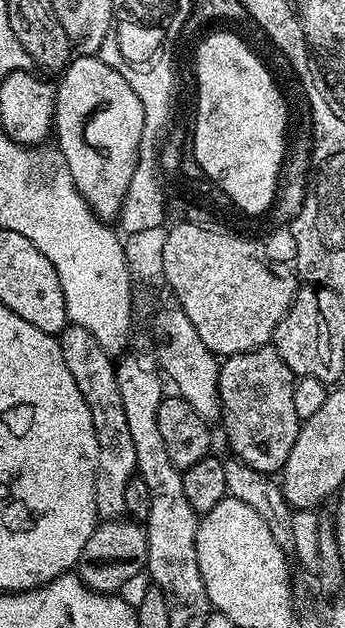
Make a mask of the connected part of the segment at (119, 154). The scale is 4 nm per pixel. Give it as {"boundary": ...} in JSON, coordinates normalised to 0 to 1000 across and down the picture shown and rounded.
{"boundary":[[[223,88],[203,96],[174,118],[159,135],[165,169],[154,178],[159,225],[177,236],[174,255],[200,264],[200,277],[241,317],[264,330],[264,336],[287,350],[328,355],[348,347],[351,325],[362,322],[368,298],[380,298],[380,279],[391,279],[397,248],[403,247],[403,221],[414,215],[414,164],[403,164],[403,151],[380,145],[380,132],[333,113],[333,107],[310,107],[290,89]]]}

